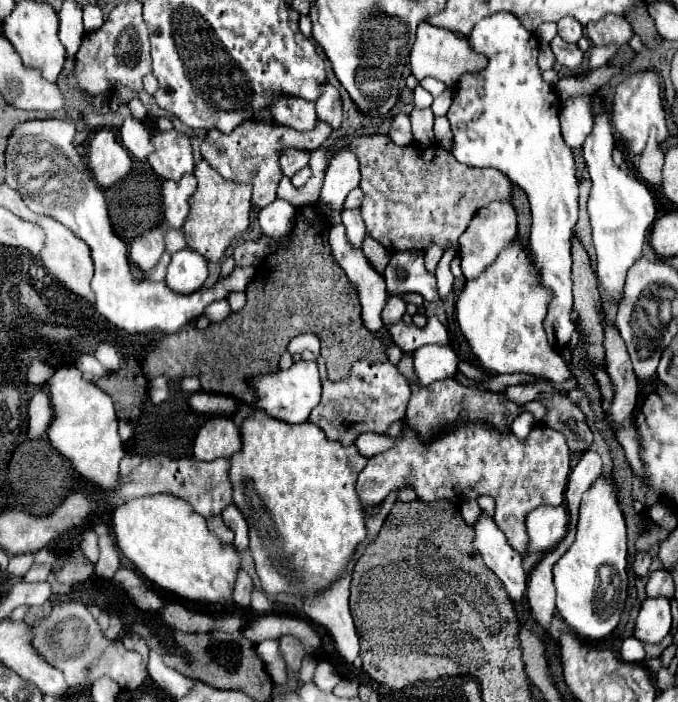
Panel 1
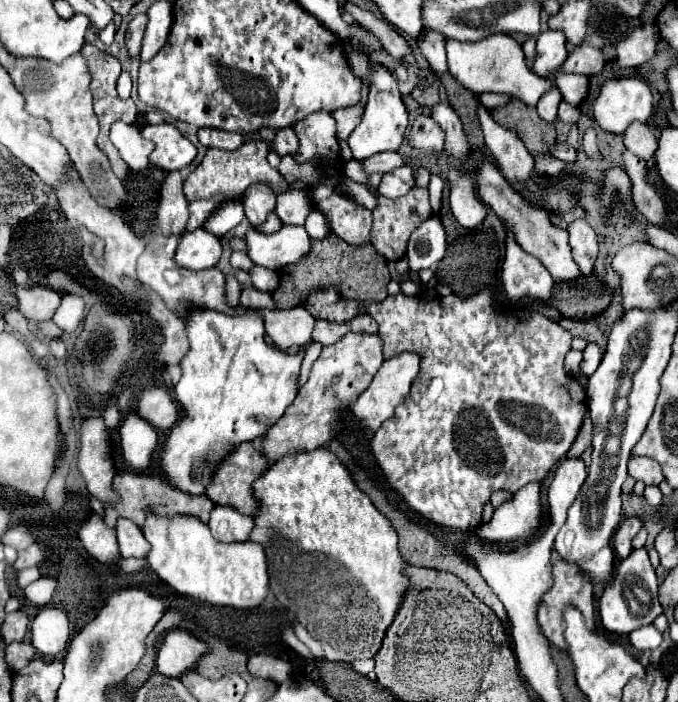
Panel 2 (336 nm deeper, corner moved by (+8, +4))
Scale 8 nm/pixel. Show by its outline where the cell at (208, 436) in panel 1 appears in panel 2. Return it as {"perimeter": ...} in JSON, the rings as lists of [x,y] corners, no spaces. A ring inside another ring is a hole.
{"perimeter":[[[250,442],[240,444],[238,448],[234,448],[224,460],[222,464],[218,464],[218,468],[214,470],[214,476],[210,478],[210,484],[206,486],[206,496],[214,502],[214,504],[228,504],[238,508],[240,512],[254,516],[254,512],[258,510],[258,504],[252,498],[252,482],[268,468],[268,464],[264,462],[262,454],[258,450],[254,450],[254,446]]]}

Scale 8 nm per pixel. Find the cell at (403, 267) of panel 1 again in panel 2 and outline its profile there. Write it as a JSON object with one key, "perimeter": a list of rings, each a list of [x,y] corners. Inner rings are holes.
{"perimeter":[[[430,218],[422,222],[410,236],[406,258],[408,266],[414,272],[430,268],[432,264],[440,262],[446,252],[446,234],[440,224],[440,218]]]}

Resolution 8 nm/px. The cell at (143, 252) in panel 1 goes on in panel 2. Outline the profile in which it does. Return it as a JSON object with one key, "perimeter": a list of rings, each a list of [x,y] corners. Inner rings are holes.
{"perimeter":[[[152,232],[152,236],[146,242],[144,252],[138,258],[136,264],[136,276],[138,280],[152,288],[166,304],[170,310],[176,310],[180,302],[186,302],[188,306],[198,306],[198,308],[210,308],[210,310],[220,310],[224,314],[232,314],[232,308],[226,306],[224,300],[224,274],[218,268],[210,270],[186,270],[178,268],[174,264],[174,252],[178,246],[178,236],[164,236],[160,232]]]}

